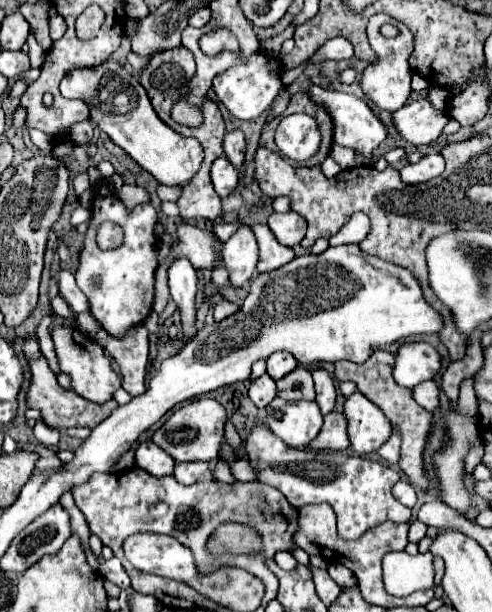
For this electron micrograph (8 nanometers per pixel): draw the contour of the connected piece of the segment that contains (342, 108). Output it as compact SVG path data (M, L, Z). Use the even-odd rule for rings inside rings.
M312 84L308 88L308 94L310 94L310 98L314 98L314 102L322 102L322 106L326 106L326 110L330 110L330 116L332 116L332 122L334 122L334 142L336 144L358 150L366 158L370 158L372 150L386 140L388 128L382 124L382 120L370 110L370 106L364 100L360 100L352 94L326 90L326 88L320 88L316 84Z

